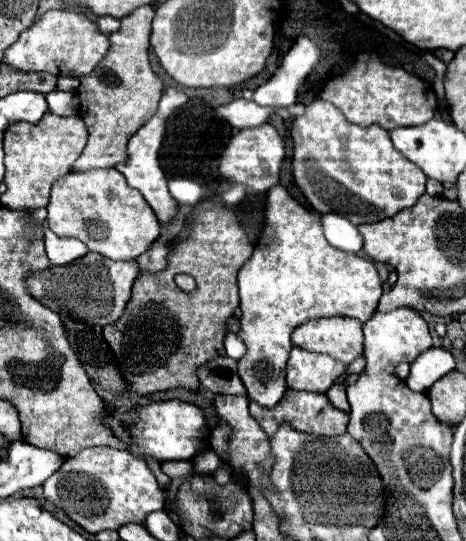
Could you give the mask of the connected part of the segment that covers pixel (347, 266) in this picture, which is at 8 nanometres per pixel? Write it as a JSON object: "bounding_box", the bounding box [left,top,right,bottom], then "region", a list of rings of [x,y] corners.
{"bounding_box":[239,186,381,408],"region":[[[283,186],[271,188],[265,208],[265,228],[259,236],[259,244],[253,256],[239,270],[239,298],[243,312],[239,336],[247,346],[247,354],[239,360],[239,376],[245,384],[249,400],[255,400],[263,408],[273,408],[287,392],[285,364],[291,350],[289,338],[297,326],[307,320],[327,316],[349,316],[367,322],[375,314],[381,294],[381,280],[371,260],[333,248],[323,236],[323,226],[317,214],[305,210]]]}

